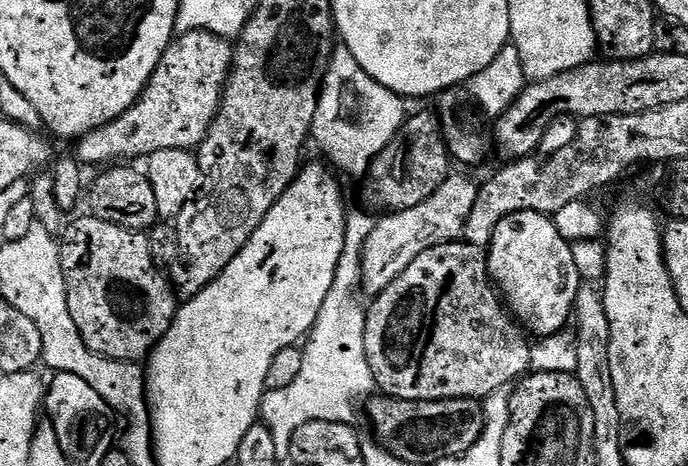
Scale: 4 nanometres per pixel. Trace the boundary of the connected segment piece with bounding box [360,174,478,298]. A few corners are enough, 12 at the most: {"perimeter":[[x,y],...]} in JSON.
{"perimeter":[[452,174],[422,206],[381,215],[360,263],[379,296],[418,254],[459,241],[478,184]]}

